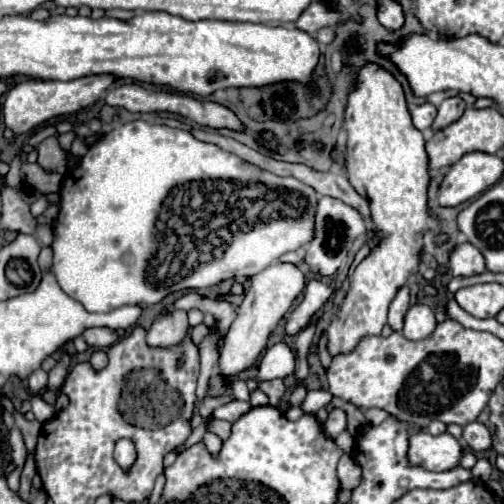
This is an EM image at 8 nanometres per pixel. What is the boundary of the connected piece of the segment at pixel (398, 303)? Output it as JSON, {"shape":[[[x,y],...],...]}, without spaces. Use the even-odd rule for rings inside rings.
{"shape":[[[403,285],[399,287],[395,299],[389,305],[389,325],[393,327],[393,331],[401,331],[407,309],[409,309],[409,287]]]}

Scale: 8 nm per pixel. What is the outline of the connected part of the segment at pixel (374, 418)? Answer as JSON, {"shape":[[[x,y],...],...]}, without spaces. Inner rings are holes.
{"shape":[[[371,408],[365,411],[365,417],[369,425],[379,425],[389,417],[389,414],[382,409]]]}

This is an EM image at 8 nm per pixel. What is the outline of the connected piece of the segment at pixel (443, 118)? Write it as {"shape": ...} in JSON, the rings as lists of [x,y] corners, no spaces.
{"shape":[[[449,97],[445,99],[441,105],[439,105],[439,113],[433,121],[433,129],[441,129],[441,127],[447,127],[449,123],[457,121],[465,111],[465,101],[461,97]]]}

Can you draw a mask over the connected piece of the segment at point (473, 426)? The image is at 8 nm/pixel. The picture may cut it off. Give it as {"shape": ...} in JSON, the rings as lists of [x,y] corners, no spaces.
{"shape":[[[473,421],[467,427],[463,427],[463,441],[473,451],[487,451],[491,447],[491,433],[489,433],[487,425]]]}

